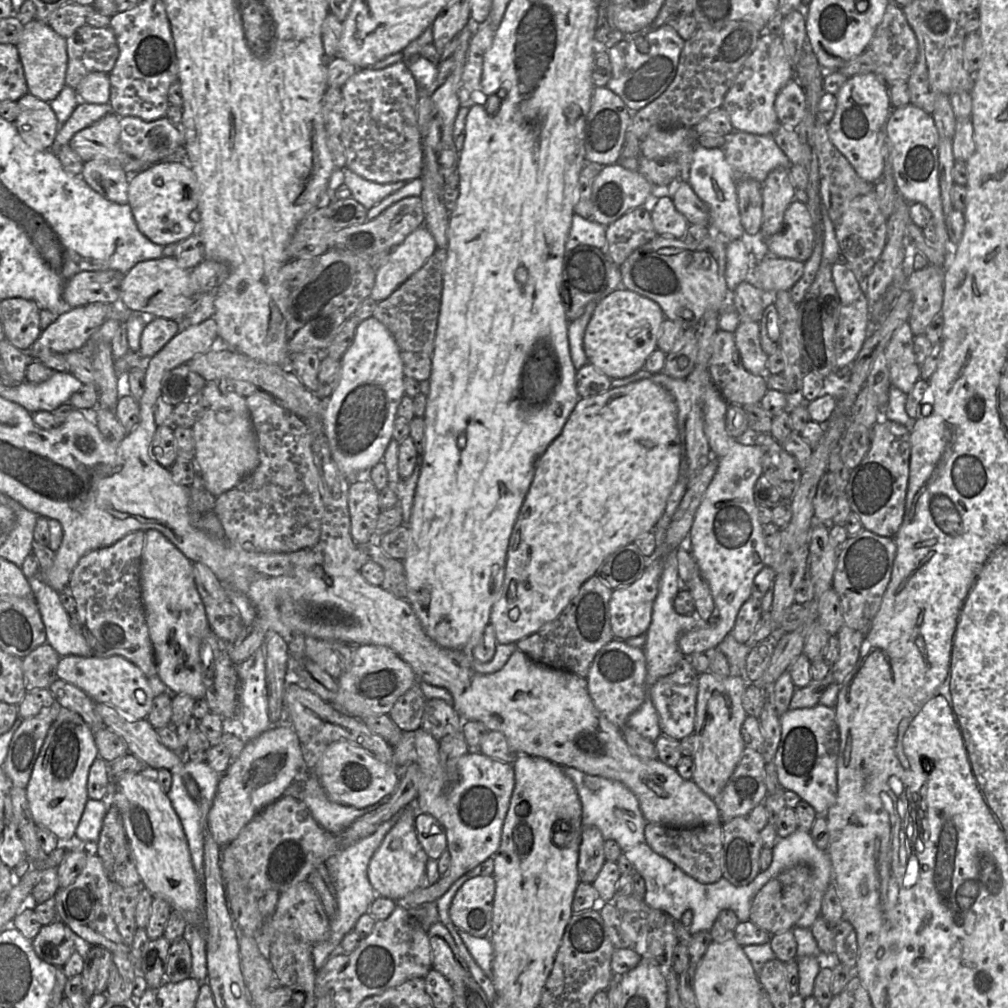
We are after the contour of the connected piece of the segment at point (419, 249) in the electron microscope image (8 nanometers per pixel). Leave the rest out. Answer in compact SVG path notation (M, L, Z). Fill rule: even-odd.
M422 225L390 251L386 262L377 269L370 298L381 302L417 272L433 255L437 245L431 232Z

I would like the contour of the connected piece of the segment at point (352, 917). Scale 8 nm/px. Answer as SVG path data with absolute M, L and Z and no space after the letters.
M400 813L394 815L391 819L382 823L373 834L329 857L324 862L334 885L337 912L329 922L330 931L327 939L312 946L316 970L320 969L332 955L340 951L340 943L343 937L354 929L357 920L363 914L369 913L369 908L376 898L376 893L368 878L368 865L387 833L396 824L399 815Z

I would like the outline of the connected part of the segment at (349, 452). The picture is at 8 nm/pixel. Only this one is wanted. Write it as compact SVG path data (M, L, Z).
M375 317L359 323L340 363L339 384L323 402L322 424L332 458L351 482L383 460L392 440L398 406L405 395L404 373L394 338Z

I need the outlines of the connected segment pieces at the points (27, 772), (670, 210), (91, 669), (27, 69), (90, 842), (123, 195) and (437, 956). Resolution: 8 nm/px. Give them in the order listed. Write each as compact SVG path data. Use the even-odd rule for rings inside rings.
M54 703L42 709L37 715L24 719L14 733L2 767L13 786L26 789L47 732L61 708Z
M670 196L659 197L650 214L655 231L659 236L682 239L689 222L676 209Z
M63 656L58 662L56 675L58 679L84 691L94 702L112 706L132 719L146 719L151 711L155 695L148 678L136 665L123 657Z
M33 19L24 24L17 48L24 69L28 92L43 101L53 101L66 85L68 66L66 38L60 36L50 25Z
M88 799L76 829L76 837L87 845L90 854L96 854L97 843L107 808L101 800Z
M90 160L83 164L83 180L105 199L117 204L128 203L130 177L117 163Z
M438 921L428 930L432 969L444 975L450 983L470 976L469 968L445 925Z

